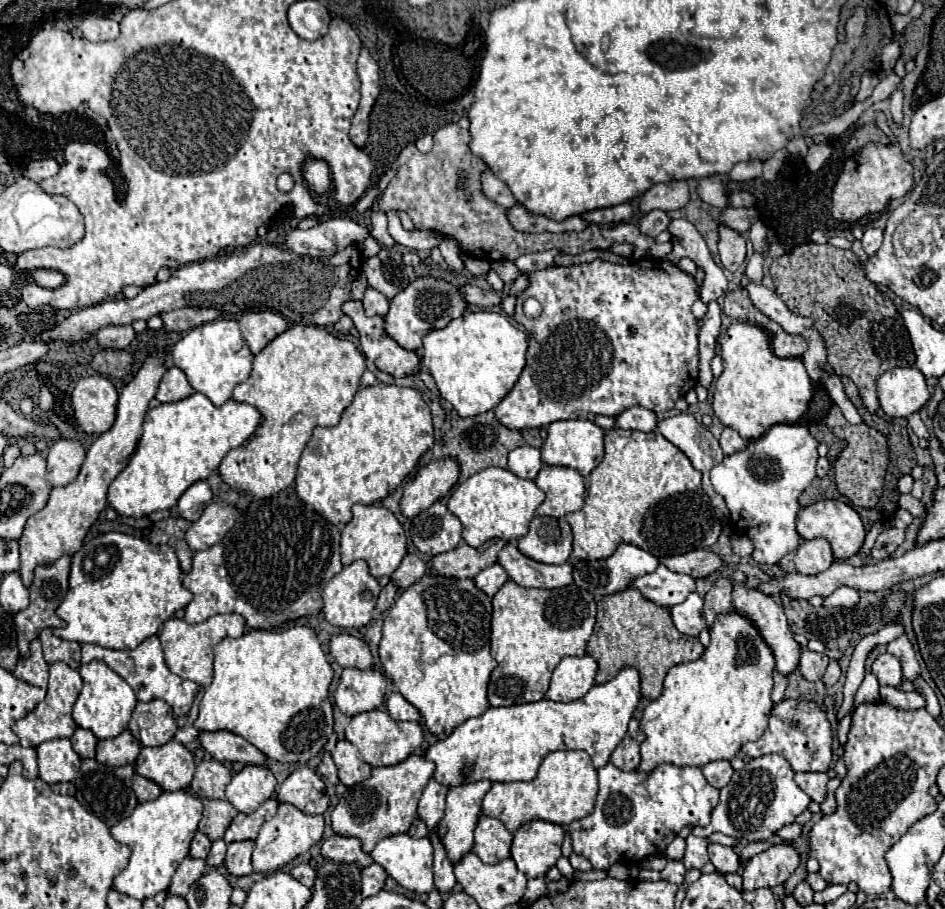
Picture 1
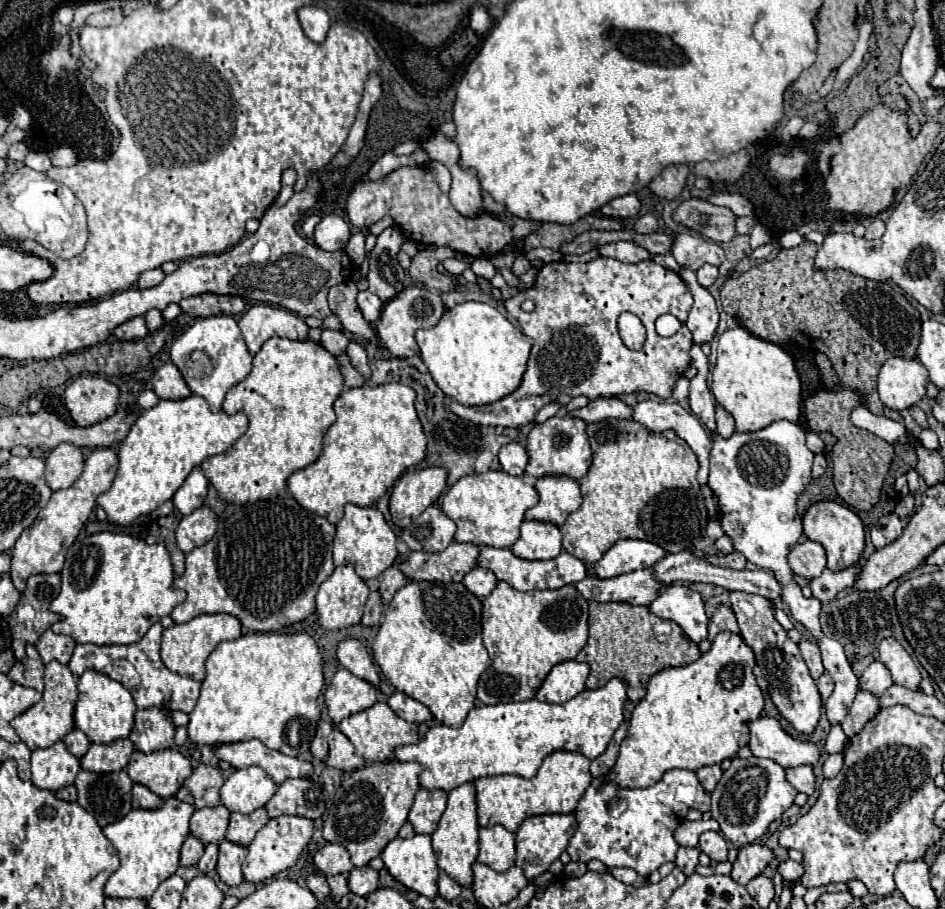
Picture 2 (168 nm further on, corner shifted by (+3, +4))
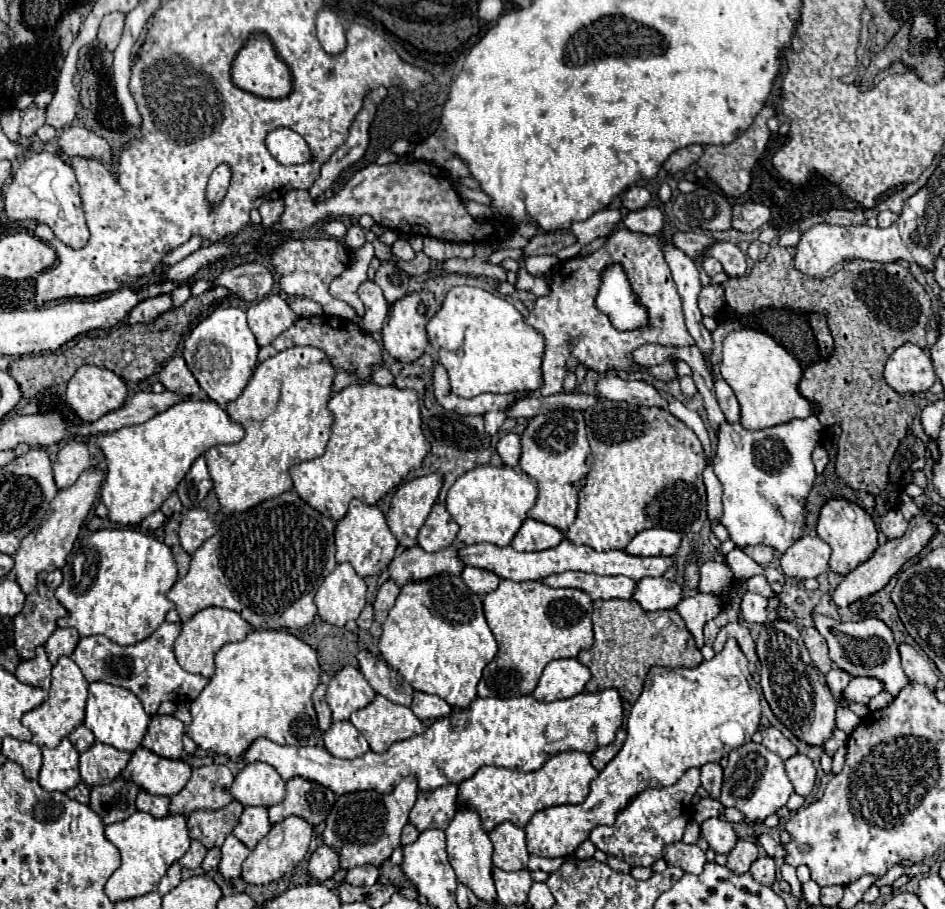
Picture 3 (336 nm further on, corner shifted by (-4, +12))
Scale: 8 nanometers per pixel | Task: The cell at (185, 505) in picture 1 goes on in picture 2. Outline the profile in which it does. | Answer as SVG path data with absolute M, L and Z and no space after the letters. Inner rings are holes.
M195 468L195 470L187 476L187 480L181 484L181 488L175 492L175 496L173 496L175 508L177 508L183 516L187 516L187 514L191 514L193 510L201 508L201 506L203 506L203 500L205 500L205 496L207 496L207 486L209 486L207 478L203 476L203 472L201 472L199 468Z

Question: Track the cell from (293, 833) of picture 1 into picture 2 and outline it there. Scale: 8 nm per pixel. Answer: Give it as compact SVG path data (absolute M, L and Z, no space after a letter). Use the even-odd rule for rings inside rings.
M279 816L269 820L267 826L263 826L257 832L255 840L249 846L249 854L243 860L243 880L251 884L261 884L265 880L271 880L275 874L287 870L299 860L311 836L313 836L313 822L305 820L303 816Z

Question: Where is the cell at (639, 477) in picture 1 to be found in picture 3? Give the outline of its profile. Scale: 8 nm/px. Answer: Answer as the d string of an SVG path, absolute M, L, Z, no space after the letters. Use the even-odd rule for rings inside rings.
M604 398L588 408L584 418L594 464L578 496L576 522L566 532L566 538L572 544L586 544L598 552L614 548L624 550L638 532L648 528L666 528L680 534L696 534L702 530L706 522L706 488L702 482L706 456L698 436L682 420L662 408L632 406L628 402L612 402Z

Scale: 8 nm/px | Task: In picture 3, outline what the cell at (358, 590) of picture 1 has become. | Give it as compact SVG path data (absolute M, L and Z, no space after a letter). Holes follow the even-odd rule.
M338 564L314 596L320 618L334 626L356 620L366 606L366 590L364 578L360 578L350 564Z

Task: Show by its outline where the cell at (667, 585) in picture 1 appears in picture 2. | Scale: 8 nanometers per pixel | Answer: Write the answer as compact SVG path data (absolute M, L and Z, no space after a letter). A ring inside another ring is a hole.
M647 568L619 574L613 578L587 576L585 580L579 580L573 586L585 600L627 602L633 606L649 604L649 600L653 600L653 596L657 596L657 588L661 588L661 584L657 584L653 580L653 576Z

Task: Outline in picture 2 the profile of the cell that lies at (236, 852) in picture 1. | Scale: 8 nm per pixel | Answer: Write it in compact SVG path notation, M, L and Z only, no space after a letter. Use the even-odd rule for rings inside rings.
M223 840L219 844L219 862L217 862L217 874L223 884L237 886L243 882L241 876L241 864L247 856L247 850L239 844L233 844L229 840Z

